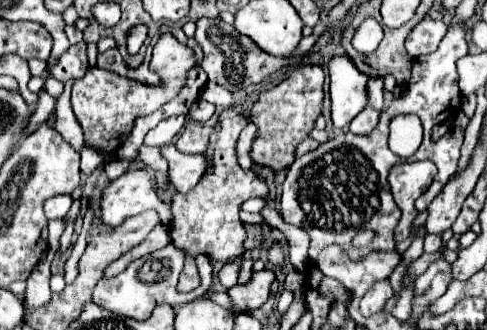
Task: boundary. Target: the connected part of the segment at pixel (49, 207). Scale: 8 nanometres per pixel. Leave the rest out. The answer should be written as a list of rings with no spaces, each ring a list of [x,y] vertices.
[[[54,195],[54,197],[46,199],[46,203],[44,203],[44,213],[46,213],[46,217],[50,217],[50,219],[64,217],[64,215],[70,211],[70,205],[72,205],[72,197],[70,197],[70,195]]]

